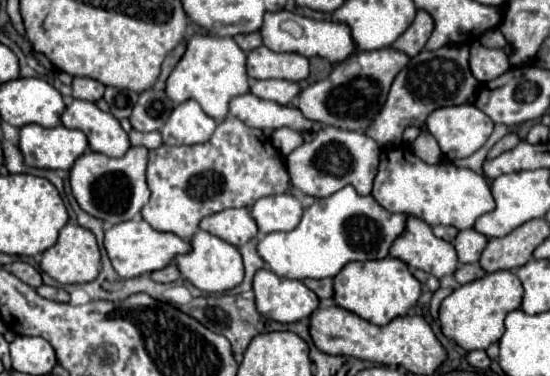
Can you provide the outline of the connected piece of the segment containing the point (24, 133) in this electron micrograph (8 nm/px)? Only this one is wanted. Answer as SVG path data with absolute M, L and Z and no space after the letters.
M27 124L21 128L19 148L25 156L25 162L33 168L71 170L73 162L89 148L89 144L87 136L81 130Z

